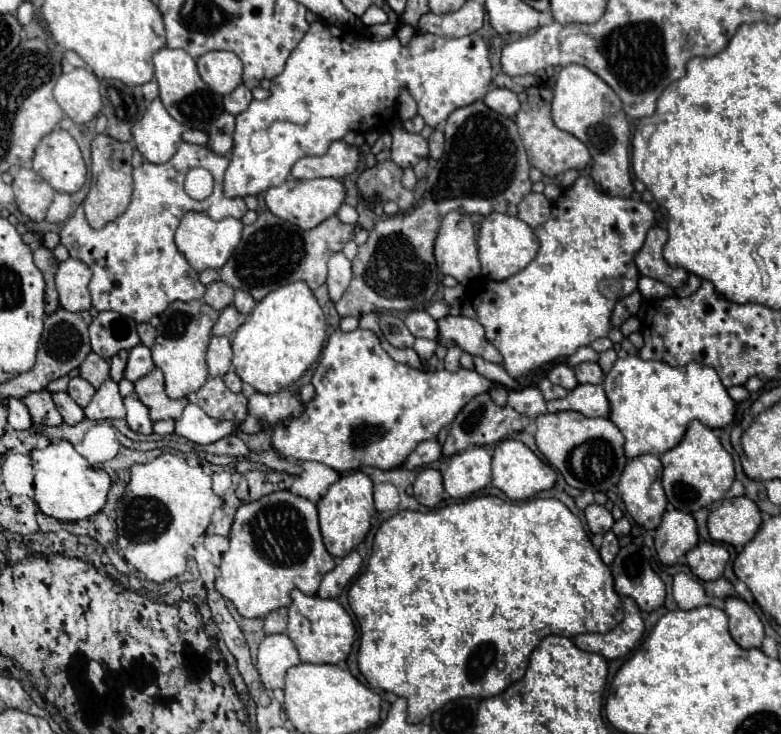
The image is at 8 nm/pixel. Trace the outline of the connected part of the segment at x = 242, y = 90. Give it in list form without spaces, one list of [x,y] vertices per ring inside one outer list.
[[[240,84],[236,90],[232,90],[230,94],[224,96],[224,108],[226,108],[226,112],[230,112],[234,116],[240,114],[242,110],[246,110],[250,106],[250,102],[252,102],[252,92],[244,84]]]

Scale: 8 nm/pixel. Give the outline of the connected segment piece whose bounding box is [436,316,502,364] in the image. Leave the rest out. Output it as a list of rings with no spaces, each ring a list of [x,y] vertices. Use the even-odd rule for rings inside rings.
[[[444,316],[438,322],[438,342],[442,346],[456,344],[460,350],[484,358],[494,364],[502,364],[498,350],[486,340],[480,322],[466,316]]]

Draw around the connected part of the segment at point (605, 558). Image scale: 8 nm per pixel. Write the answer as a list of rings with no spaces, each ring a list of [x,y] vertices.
[[[606,532],[604,534],[604,542],[602,542],[602,548],[600,548],[600,558],[604,564],[612,564],[616,554],[618,554],[618,538],[612,534],[612,532]]]

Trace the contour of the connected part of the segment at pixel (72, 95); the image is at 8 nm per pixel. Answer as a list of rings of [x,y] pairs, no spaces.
[[[74,68],[62,74],[54,86],[54,98],[68,118],[76,124],[86,124],[100,112],[102,100],[98,92],[98,78],[86,68]]]

